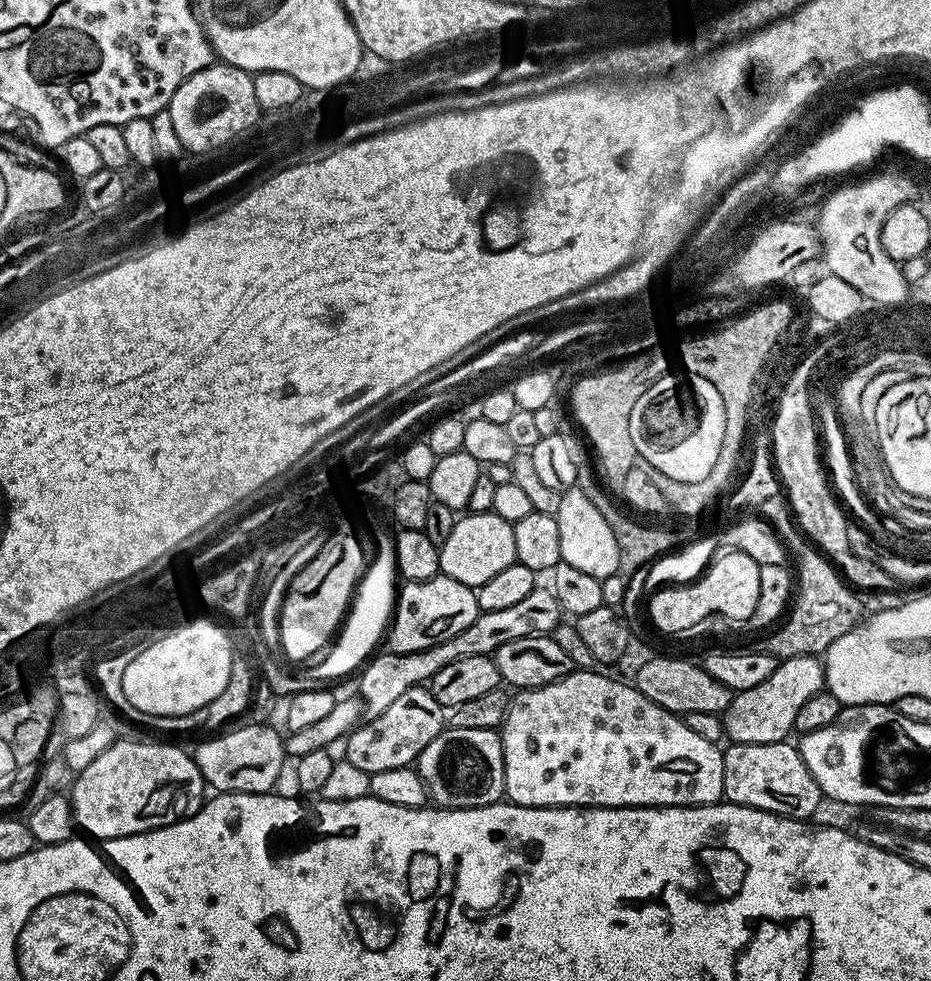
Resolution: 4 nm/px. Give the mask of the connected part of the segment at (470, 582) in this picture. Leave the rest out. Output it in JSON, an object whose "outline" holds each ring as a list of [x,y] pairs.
{"outline":[[[468,512],[457,519],[450,538],[439,549],[440,572],[475,590],[506,566],[517,563],[516,529],[506,518],[498,518],[496,512]]]}

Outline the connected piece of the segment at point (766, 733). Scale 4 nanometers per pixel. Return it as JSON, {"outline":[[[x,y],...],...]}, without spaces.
{"outline":[[[799,656],[777,663],[774,674],[766,678],[766,682],[758,682],[758,686],[750,686],[750,690],[735,693],[730,706],[722,713],[725,737],[734,744],[779,744],[789,739],[788,732],[794,729],[794,717],[799,708],[806,703],[806,698],[814,698],[825,687],[824,665],[815,656]]]}

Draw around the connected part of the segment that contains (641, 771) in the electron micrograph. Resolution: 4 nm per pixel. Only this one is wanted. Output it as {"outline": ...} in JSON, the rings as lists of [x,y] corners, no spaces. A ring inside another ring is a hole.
{"outline":[[[573,670],[561,680],[541,688],[526,688],[511,697],[508,713],[500,732],[504,747],[505,797],[511,803],[527,808],[571,808],[573,806],[595,806],[597,808],[650,808],[653,806],[695,806],[698,804],[719,804],[724,794],[722,770],[724,753],[717,745],[711,744],[702,734],[694,734],[679,715],[666,711],[662,706],[650,702],[631,683],[623,684],[612,676],[603,676],[600,670]]]}

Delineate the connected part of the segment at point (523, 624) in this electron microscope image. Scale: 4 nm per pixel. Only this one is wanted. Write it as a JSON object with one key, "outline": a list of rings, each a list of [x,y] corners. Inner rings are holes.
{"outline":[[[537,586],[506,610],[481,612],[462,630],[462,634],[454,634],[454,638],[446,638],[446,642],[438,642],[438,646],[430,646],[417,652],[385,651],[385,656],[373,655],[363,665],[364,673],[360,676],[359,699],[362,701],[362,716],[365,721],[378,718],[386,706],[391,706],[406,690],[427,685],[438,674],[438,670],[450,666],[450,662],[458,662],[458,658],[474,658],[475,656],[492,656],[498,646],[506,646],[506,642],[514,642],[514,638],[527,636],[546,636],[551,634],[562,622],[560,603],[551,587]]]}

